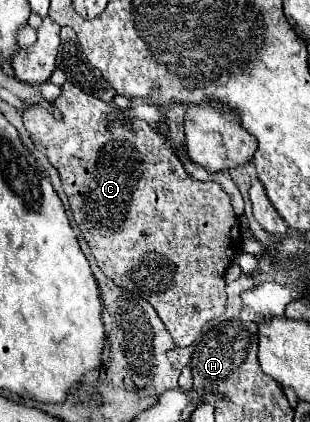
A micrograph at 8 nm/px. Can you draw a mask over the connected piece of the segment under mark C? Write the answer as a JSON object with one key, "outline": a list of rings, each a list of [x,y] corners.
{"outline":[[[65,82],[63,94],[55,100],[55,106],[61,112],[59,118],[43,108],[27,108],[23,112],[23,122],[35,148],[59,170],[73,218],[91,254],[111,280],[135,296],[145,296],[145,300],[153,304],[179,346],[189,346],[199,336],[205,322],[225,312],[225,272],[241,242],[231,196],[217,182],[193,180],[171,144],[145,120],[129,118],[69,82]]]}

